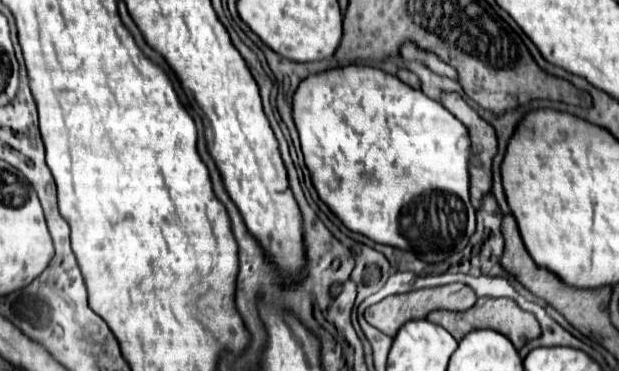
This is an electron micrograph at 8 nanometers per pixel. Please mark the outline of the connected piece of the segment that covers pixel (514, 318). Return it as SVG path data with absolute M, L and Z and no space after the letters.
M481 297L467 311L461 311L461 313L455 313L455 311L431 311L427 315L427 319L431 319L431 323L435 323L435 325L445 327L457 341L463 339L465 333L469 333L469 331L475 331L475 329L493 329L493 331L499 331L501 335L505 335L513 343L515 349L521 349L529 339L535 339L535 337L541 335L537 319L531 313L521 311L513 299Z

